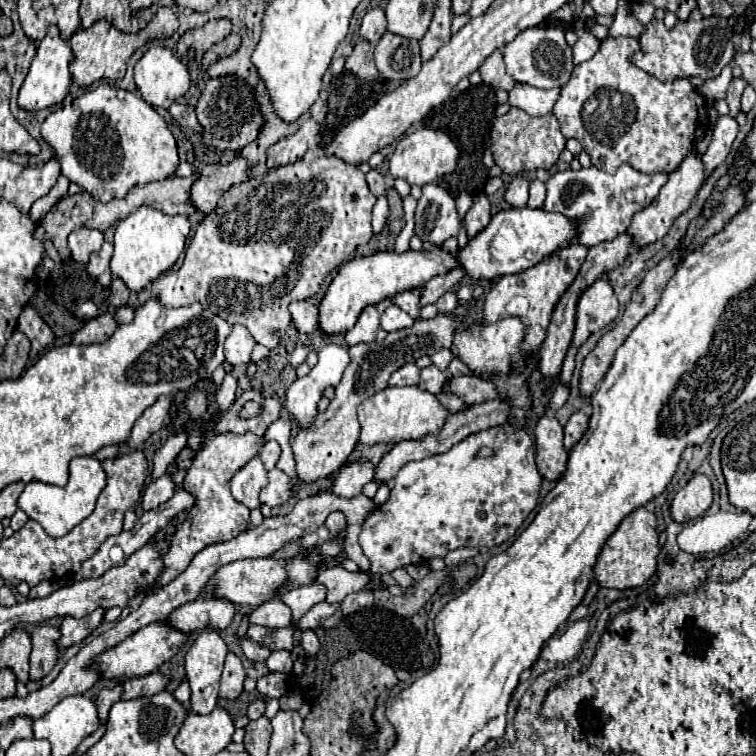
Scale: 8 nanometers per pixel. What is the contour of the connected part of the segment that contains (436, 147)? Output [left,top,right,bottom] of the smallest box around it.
[390,127,460,187]

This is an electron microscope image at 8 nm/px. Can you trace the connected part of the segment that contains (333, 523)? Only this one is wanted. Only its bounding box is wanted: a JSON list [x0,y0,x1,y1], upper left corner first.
[324,511,346,533]

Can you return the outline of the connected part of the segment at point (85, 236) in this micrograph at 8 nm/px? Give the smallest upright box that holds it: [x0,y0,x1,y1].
[68,227,104,263]

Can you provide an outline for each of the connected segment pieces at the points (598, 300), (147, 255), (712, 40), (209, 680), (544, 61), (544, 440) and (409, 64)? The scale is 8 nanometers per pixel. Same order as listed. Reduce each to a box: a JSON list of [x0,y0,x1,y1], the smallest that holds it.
[[560,277,618,385],[112,207,190,291],[632,17,734,81],[186,629,228,715],[504,27,572,89],[534,415,568,481],[374,33,420,81]]

